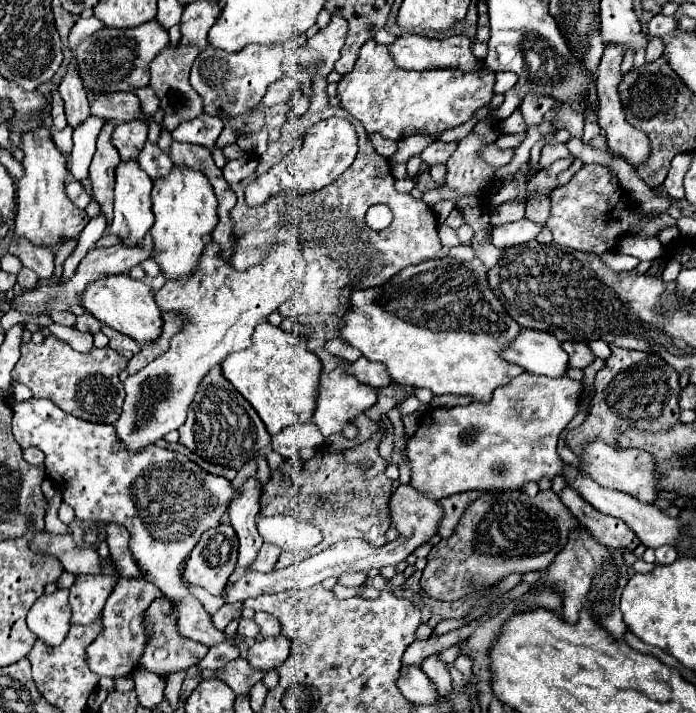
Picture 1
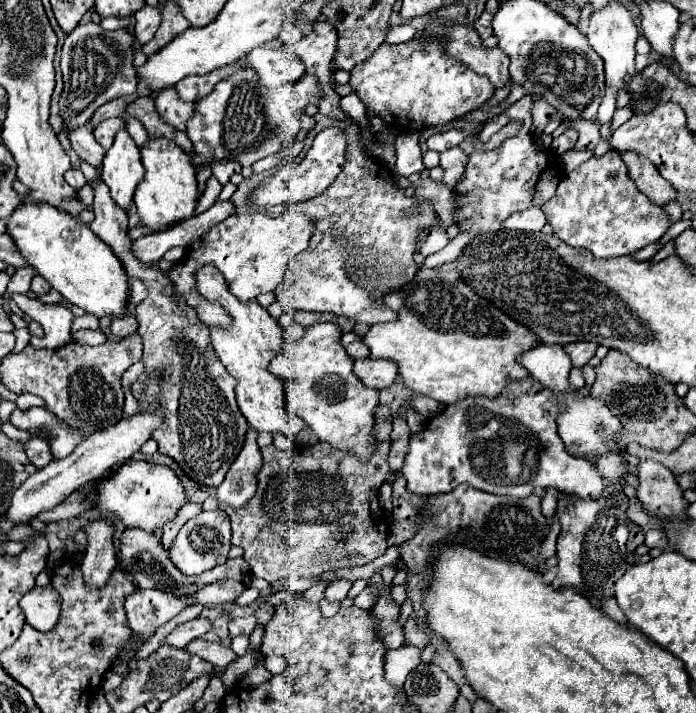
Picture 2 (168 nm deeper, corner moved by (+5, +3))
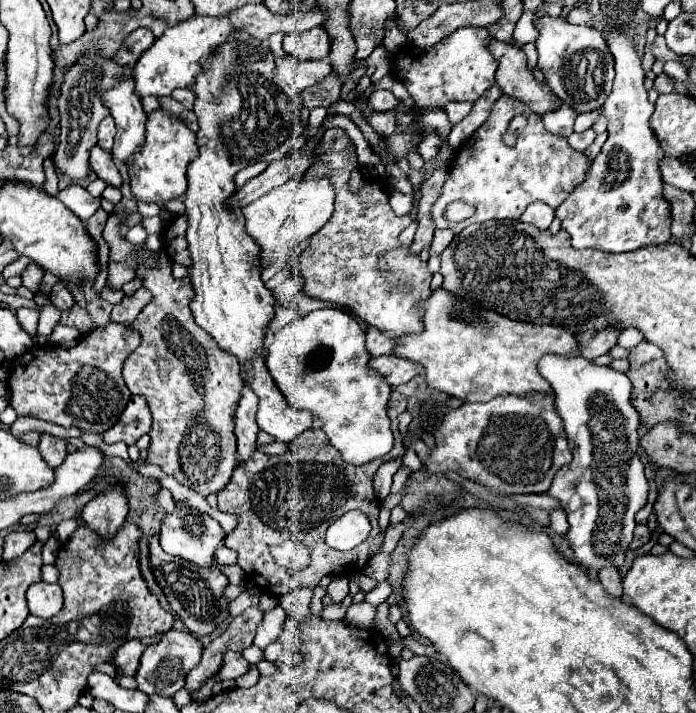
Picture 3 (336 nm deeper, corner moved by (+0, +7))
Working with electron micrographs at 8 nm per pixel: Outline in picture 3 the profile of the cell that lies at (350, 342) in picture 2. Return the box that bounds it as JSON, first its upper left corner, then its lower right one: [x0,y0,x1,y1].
[365,326,393,356]

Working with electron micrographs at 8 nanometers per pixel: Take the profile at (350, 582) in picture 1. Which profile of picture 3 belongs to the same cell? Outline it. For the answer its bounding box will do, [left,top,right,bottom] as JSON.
[327,578,349,602]

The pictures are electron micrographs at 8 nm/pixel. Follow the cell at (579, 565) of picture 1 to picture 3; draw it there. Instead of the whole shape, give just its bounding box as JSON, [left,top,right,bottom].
[539,354,647,570]

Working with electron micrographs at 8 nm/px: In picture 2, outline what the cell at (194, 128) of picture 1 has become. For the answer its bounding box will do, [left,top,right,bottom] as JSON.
[156,88,194,130]

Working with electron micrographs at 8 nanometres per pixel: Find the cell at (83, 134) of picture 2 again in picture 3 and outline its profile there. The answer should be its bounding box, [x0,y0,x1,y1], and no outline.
[89,146,121,186]

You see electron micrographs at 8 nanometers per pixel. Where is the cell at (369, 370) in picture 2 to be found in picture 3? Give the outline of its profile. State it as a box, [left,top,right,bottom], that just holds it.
[369,356,421,386]

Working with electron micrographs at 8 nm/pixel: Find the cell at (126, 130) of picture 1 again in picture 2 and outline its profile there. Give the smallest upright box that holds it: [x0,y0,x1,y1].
[94,118,124,150]

